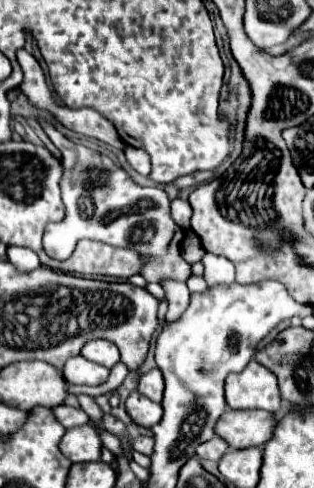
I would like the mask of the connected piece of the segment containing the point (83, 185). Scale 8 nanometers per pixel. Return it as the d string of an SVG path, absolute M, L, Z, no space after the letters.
M42 121L42 125L52 143L62 151L64 177L60 187L66 205L66 217L60 223L50 223L44 231L44 251L52 259L66 259L72 255L76 241L94 239L146 255L148 263L142 267L142 277L148 283L162 283L166 279L186 281L190 277L190 265L180 255L184 231L178 229L170 215L170 199L164 189L136 185L106 155L72 143L46 121Z

